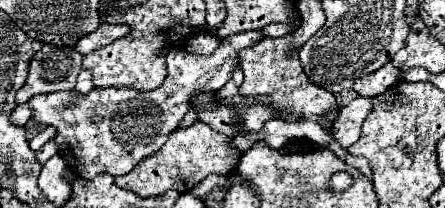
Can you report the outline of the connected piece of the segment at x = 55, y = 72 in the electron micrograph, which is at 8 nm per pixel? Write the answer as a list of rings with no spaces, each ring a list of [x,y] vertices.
[[[44,45],[32,59],[28,81],[18,91],[16,101],[26,103],[34,95],[48,95],[54,91],[72,91],[82,69],[82,55],[72,47]]]

